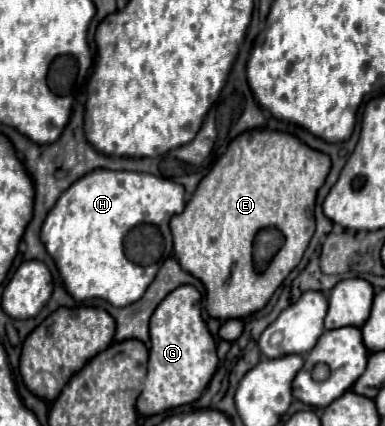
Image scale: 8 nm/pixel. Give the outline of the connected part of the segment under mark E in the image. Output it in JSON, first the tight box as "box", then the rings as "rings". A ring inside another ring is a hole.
{"box":[170,130,330,320],"rings":[[[250,130],[250,134],[240,134],[236,140],[232,140],[228,144],[226,152],[216,160],[214,168],[198,184],[198,188],[196,188],[194,196],[190,198],[190,202],[186,204],[184,212],[182,214],[176,214],[170,220],[170,230],[172,230],[172,236],[174,236],[174,256],[176,256],[178,264],[182,266],[182,270],[186,270],[188,274],[192,274],[194,278],[198,278],[204,284],[204,288],[206,288],[206,312],[212,318],[218,318],[218,320],[244,318],[244,316],[248,316],[252,312],[262,310],[268,304],[268,300],[272,298],[272,294],[276,292],[276,288],[284,282],[284,278],[298,266],[298,262],[302,260],[302,254],[304,254],[304,250],[306,250],[306,246],[308,246],[308,242],[310,242],[310,238],[314,234],[314,202],[316,202],[318,188],[324,184],[324,180],[328,176],[328,170],[330,170],[330,158],[326,154],[308,148],[296,136],[290,136],[290,134],[284,134],[284,132],[276,132],[276,130]],[[266,226],[278,228],[284,234],[284,246],[280,248],[280,252],[274,256],[274,260],[266,268],[266,274],[254,274],[254,266],[252,266],[252,240],[254,240],[256,232],[262,230],[262,228],[266,228]]]}

